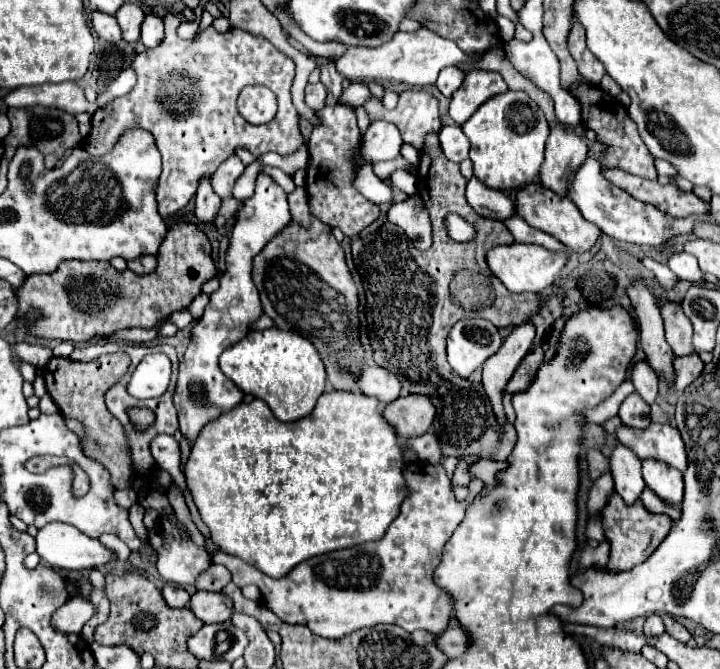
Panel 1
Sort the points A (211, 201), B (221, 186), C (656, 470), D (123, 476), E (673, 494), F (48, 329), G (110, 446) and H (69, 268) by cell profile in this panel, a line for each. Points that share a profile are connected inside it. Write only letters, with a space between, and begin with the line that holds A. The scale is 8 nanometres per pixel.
A
B
C E
D G
F H

